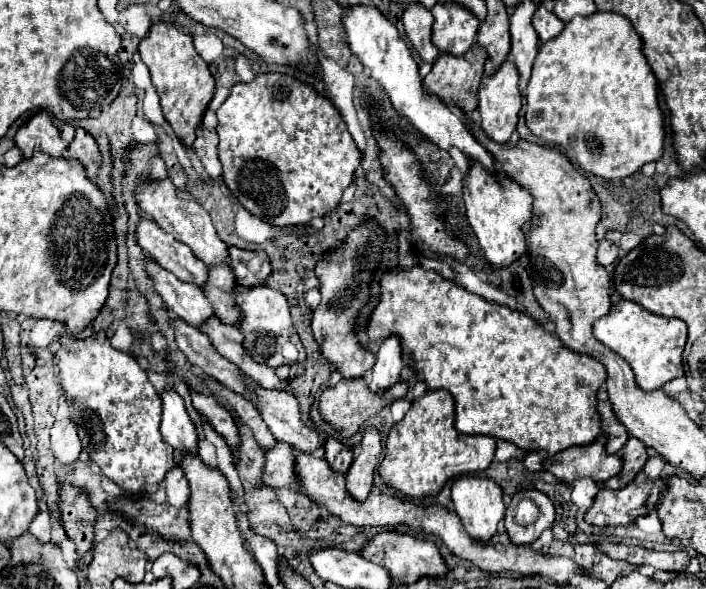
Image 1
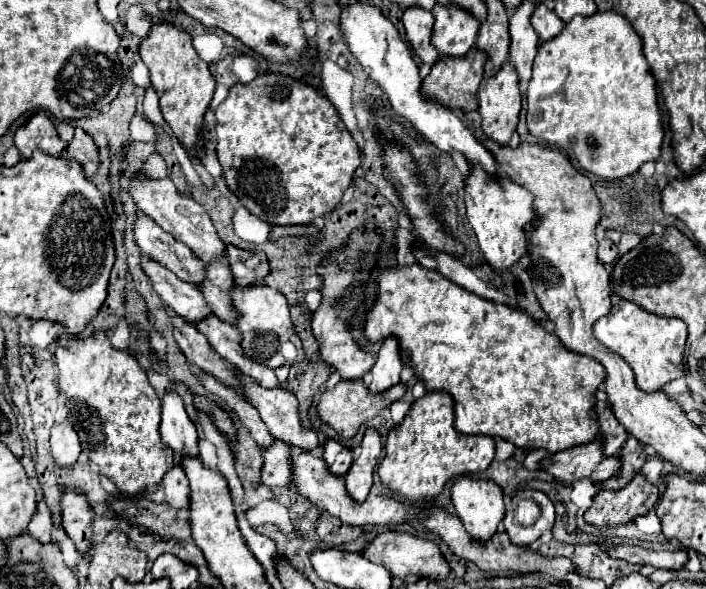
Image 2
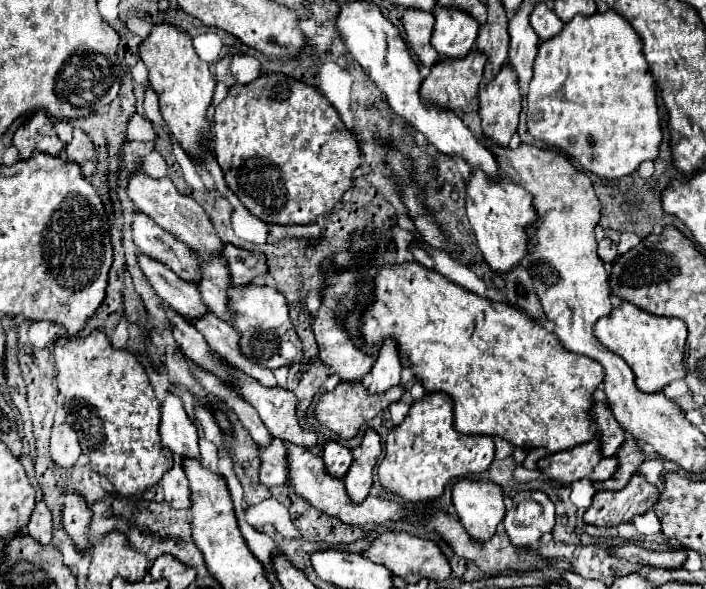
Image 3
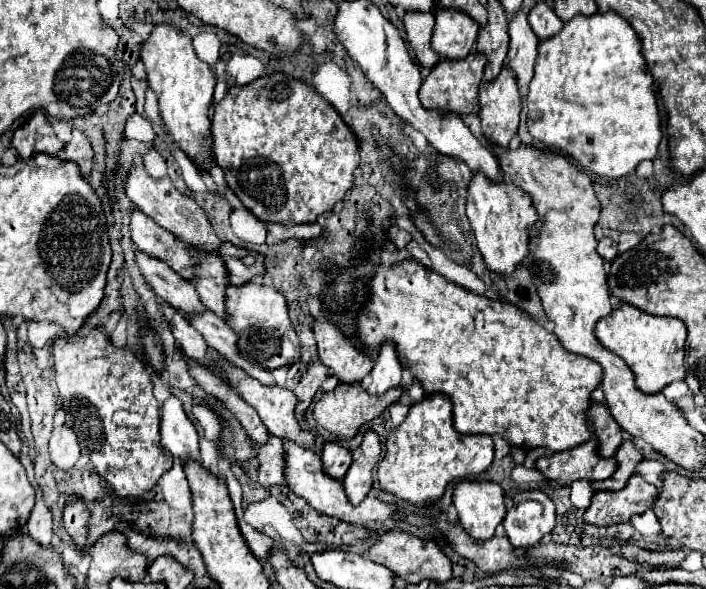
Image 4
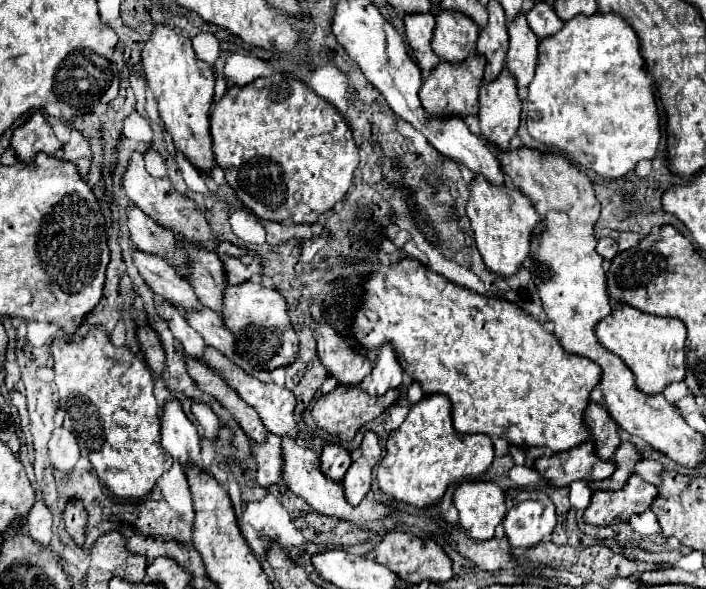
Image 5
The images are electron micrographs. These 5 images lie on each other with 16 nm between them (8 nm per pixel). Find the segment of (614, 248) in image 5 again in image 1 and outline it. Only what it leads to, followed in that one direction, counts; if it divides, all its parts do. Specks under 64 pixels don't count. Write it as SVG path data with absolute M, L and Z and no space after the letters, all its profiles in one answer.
M600 240L600 246L598 246L598 258L596 262L600 266L610 266L618 256L618 246L610 240Z

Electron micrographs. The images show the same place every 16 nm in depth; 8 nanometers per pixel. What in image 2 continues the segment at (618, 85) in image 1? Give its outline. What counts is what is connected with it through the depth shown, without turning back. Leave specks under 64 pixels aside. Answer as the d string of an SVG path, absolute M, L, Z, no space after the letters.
M616 12L574 16L556 38L544 42L534 60L526 100L528 130L550 146L566 150L586 172L606 180L618 180L634 174L644 162L660 158L664 128L658 108L656 80L642 54L640 36L634 32L632 24Z

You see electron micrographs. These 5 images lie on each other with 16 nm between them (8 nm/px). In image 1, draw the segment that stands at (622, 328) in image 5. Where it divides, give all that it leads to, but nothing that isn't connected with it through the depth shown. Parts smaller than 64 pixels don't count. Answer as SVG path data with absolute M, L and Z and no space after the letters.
M622 298L604 318L594 322L594 336L632 366L642 390L658 390L668 380L684 376L682 352L686 344L686 324L678 318L662 318Z

